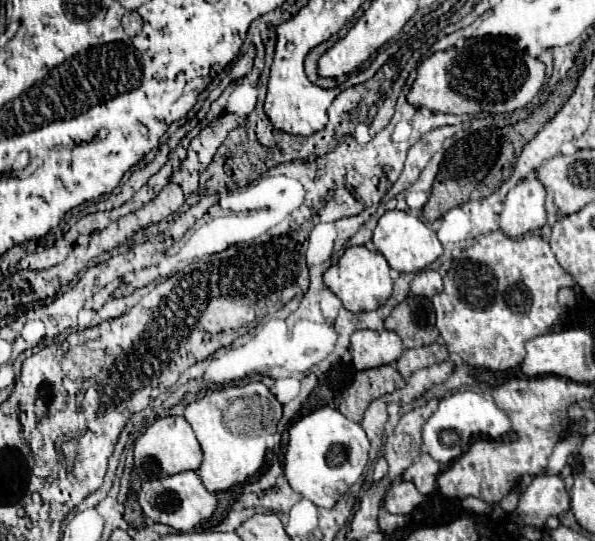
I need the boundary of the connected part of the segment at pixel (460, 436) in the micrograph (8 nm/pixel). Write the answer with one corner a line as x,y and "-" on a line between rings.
457,390
453,394
447,394
439,400
439,408
433,412
433,416
423,426
423,446
427,454
441,462
451,464
457,460
471,444
475,436
485,438
501,438
511,430
511,420
507,420
507,414
495,406
495,402
489,396
471,392
471,390

